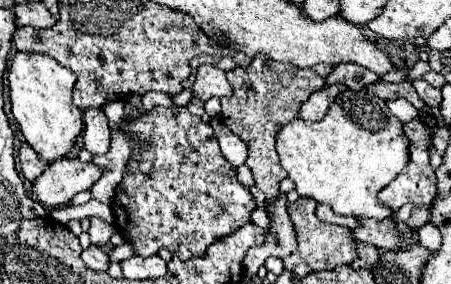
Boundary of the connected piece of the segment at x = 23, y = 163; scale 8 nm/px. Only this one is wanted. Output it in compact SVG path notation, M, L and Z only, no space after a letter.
M22 142L20 152L18 152L18 158L20 158L20 168L22 168L22 172L24 172L24 176L26 176L30 182L36 180L36 178L48 168L48 164L44 164L44 162L36 156L34 148L32 148L30 144L26 144L26 142Z

